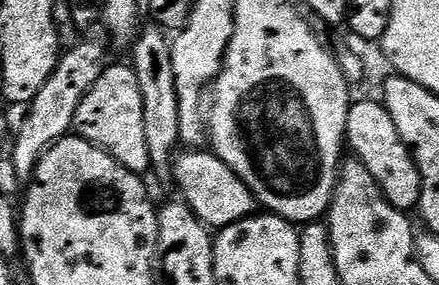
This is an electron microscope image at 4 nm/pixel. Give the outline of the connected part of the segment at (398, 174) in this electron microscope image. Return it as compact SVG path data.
M371 99L352 102L347 118L346 142L350 150L351 147L355 150L352 151L354 158L361 160L365 169L369 169L389 203L404 213L414 212L418 208L421 177L415 158L411 156L405 141L401 141L401 133L397 133L397 125L393 125L393 117L389 117L382 102L375 100L374 103Z

